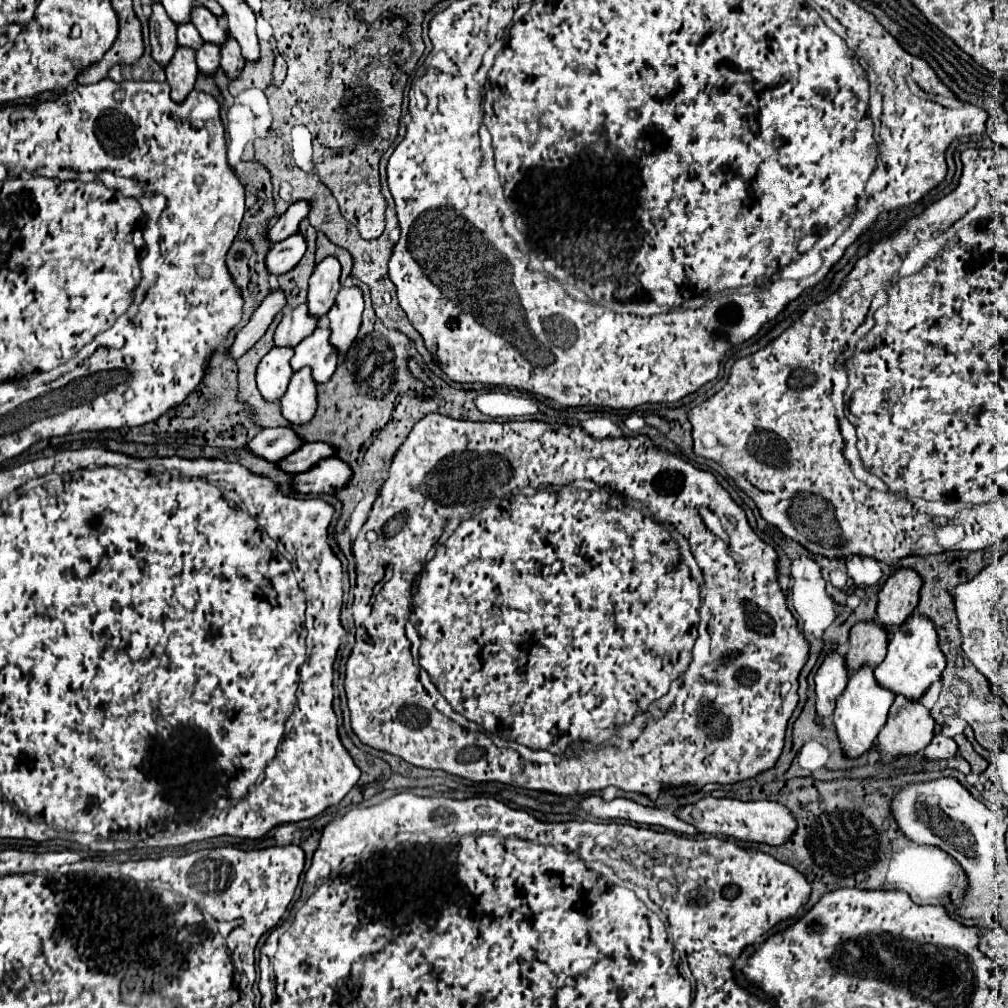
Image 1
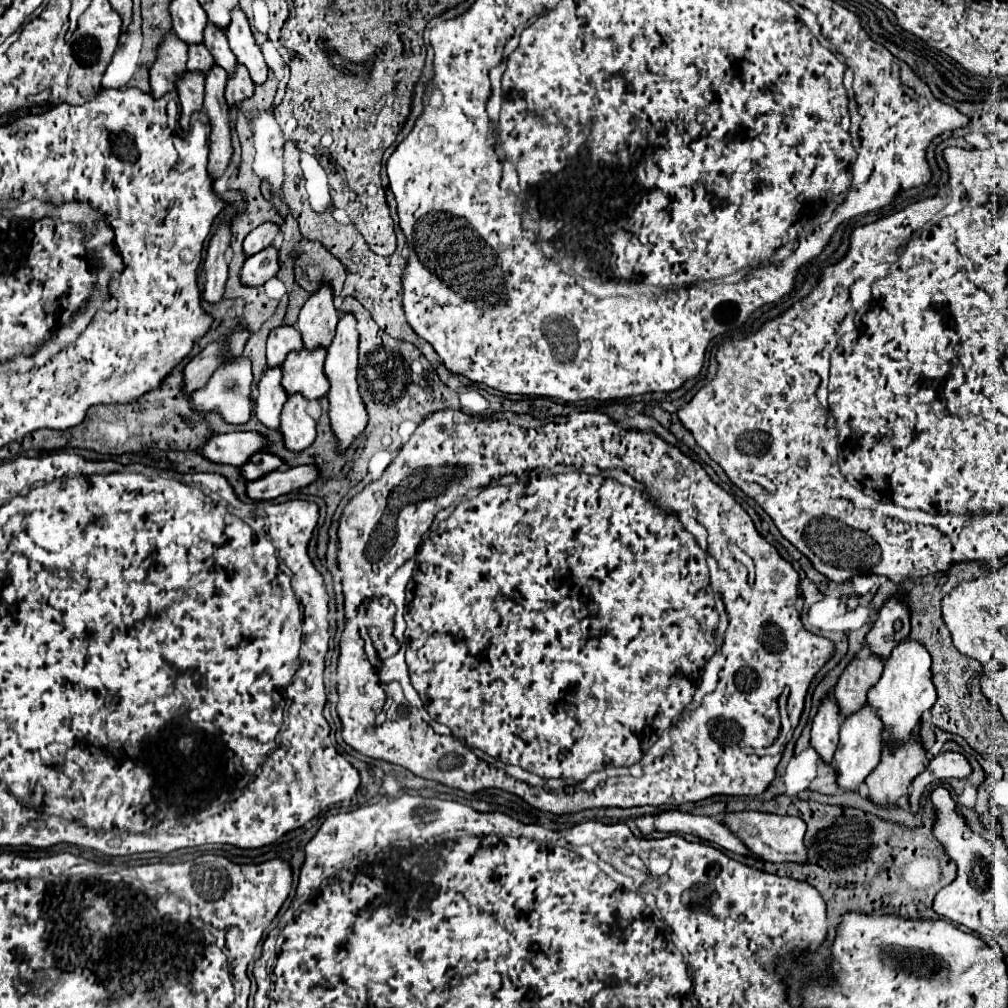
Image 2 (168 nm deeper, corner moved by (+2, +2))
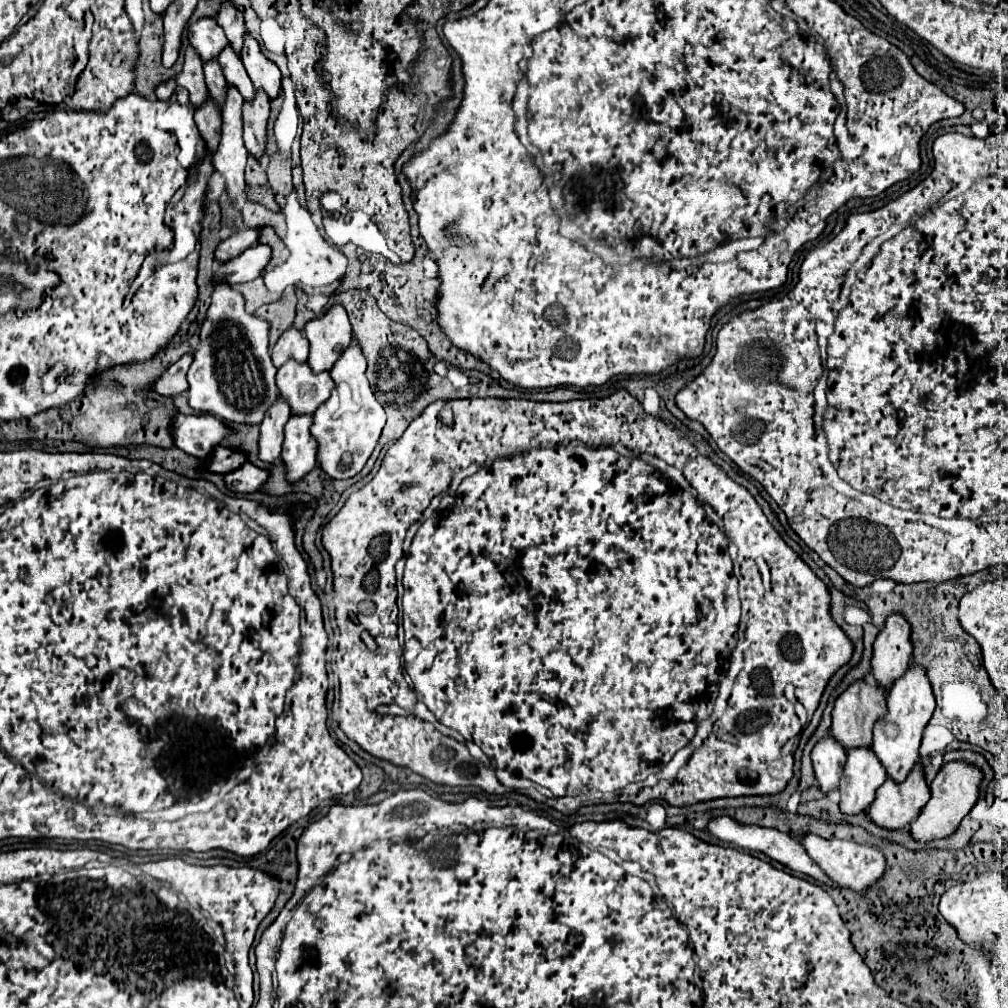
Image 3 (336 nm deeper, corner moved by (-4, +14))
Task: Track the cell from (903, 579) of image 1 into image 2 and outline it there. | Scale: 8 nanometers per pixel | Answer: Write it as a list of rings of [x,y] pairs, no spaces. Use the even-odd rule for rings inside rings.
[[[891,598],[879,610],[879,618],[867,634],[867,644],[873,656],[881,660],[891,656],[891,650],[909,636],[909,610],[899,598]]]

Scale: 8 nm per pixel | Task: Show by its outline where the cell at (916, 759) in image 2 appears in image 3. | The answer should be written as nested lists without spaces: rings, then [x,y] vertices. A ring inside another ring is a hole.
[[[919,760],[903,782],[887,778],[877,788],[869,816],[875,824],[885,828],[907,828],[927,802],[929,788],[925,782],[925,768]]]

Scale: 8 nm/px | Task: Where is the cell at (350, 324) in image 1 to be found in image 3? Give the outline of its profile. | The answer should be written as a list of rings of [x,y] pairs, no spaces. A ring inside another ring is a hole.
[[[353,340],[351,346],[347,346],[341,356],[337,358],[337,362],[333,364],[331,368],[331,378],[335,380],[335,388],[329,396],[327,402],[323,402],[323,406],[317,408],[315,412],[315,422],[311,426],[311,432],[319,444],[319,450],[317,450],[317,462],[321,464],[321,468],[331,476],[331,478],[351,478],[355,476],[367,462],[367,458],[371,456],[373,448],[377,446],[377,438],[381,436],[381,430],[385,426],[385,412],[383,412],[383,406],[377,402],[371,386],[369,386],[369,380],[365,378],[365,370],[367,370],[367,360],[361,352],[361,346]]]

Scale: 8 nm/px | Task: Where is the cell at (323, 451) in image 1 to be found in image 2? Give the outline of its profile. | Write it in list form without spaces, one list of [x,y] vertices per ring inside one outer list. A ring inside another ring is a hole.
[[[257,452],[249,458],[247,464],[243,464],[239,470],[241,470],[241,476],[245,480],[257,480],[261,476],[265,476],[267,472],[273,472],[277,468],[281,468],[281,460],[275,456],[275,454],[265,454],[265,452]]]

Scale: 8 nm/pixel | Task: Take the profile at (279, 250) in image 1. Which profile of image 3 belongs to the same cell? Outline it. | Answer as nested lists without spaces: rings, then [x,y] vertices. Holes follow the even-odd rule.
[[[257,244],[255,248],[245,250],[237,258],[231,258],[215,272],[215,280],[225,280],[229,284],[251,282],[267,268],[271,262],[271,248],[265,244]]]

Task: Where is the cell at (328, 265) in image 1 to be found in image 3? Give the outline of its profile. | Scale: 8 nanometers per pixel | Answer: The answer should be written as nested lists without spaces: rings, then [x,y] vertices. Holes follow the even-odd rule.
[[[333,304],[325,314],[309,320],[305,324],[305,336],[311,342],[309,366],[313,372],[331,370],[333,362],[339,358],[341,350],[351,342],[351,324],[345,308]]]

